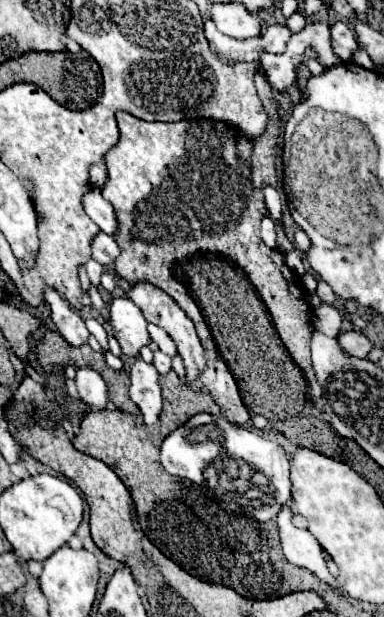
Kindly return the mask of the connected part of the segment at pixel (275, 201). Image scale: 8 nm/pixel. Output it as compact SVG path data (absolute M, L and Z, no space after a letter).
M266 187L264 189L264 195L266 195L266 209L268 209L268 215L274 223L282 225L282 229L286 229L284 221L282 221L282 203L280 203L280 193L274 189L274 187Z

